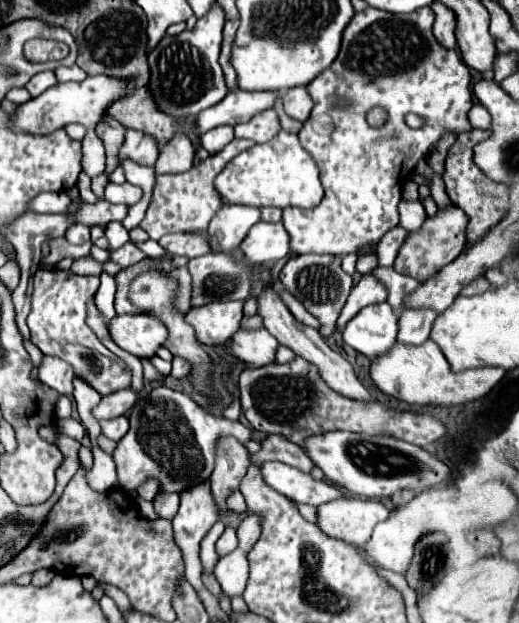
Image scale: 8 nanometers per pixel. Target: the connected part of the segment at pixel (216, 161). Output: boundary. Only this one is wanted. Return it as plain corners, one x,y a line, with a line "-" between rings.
232,139
220,153
210,155
206,161
202,161
200,167
192,167
190,171
176,173
176,175
158,175
146,217
142,219
140,227
154,241
158,241
160,237
164,237
168,233
208,229
208,221
216,215
216,211
222,205
222,197
214,189
214,177
224,169
224,165
230,159
234,159
244,149
250,149
252,145
254,145
254,141
248,141
248,139

